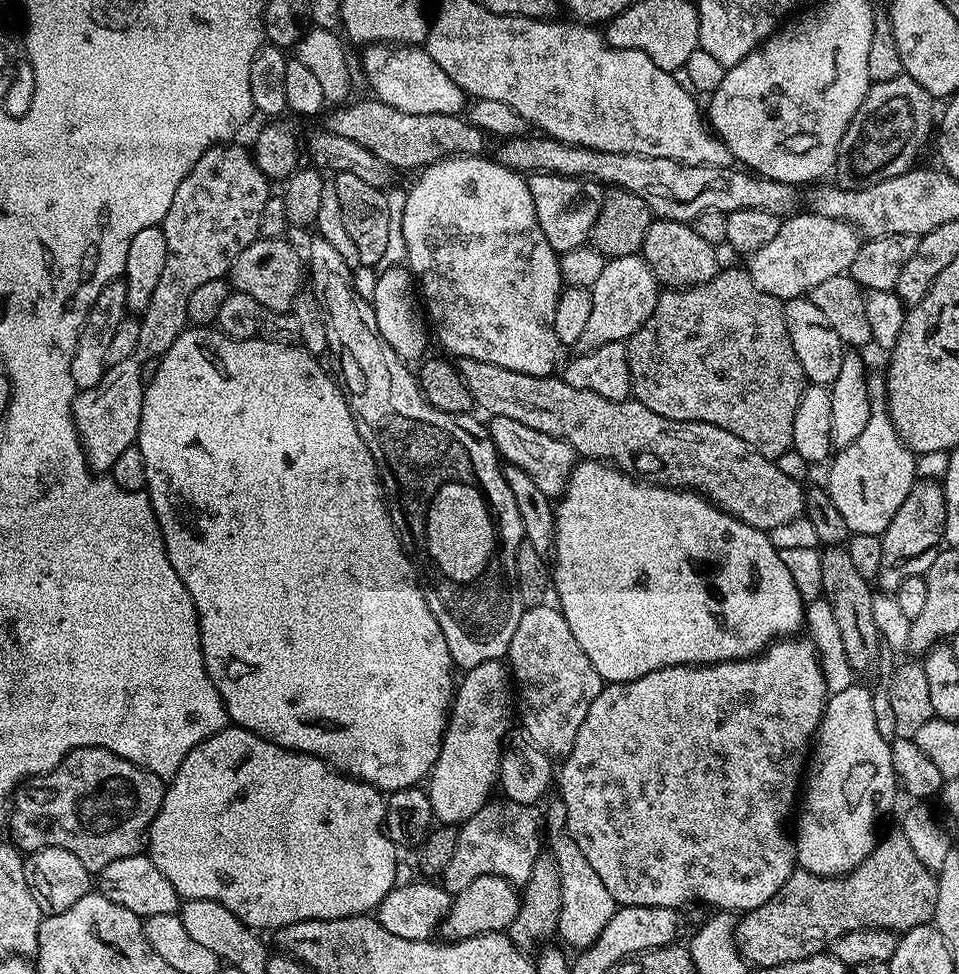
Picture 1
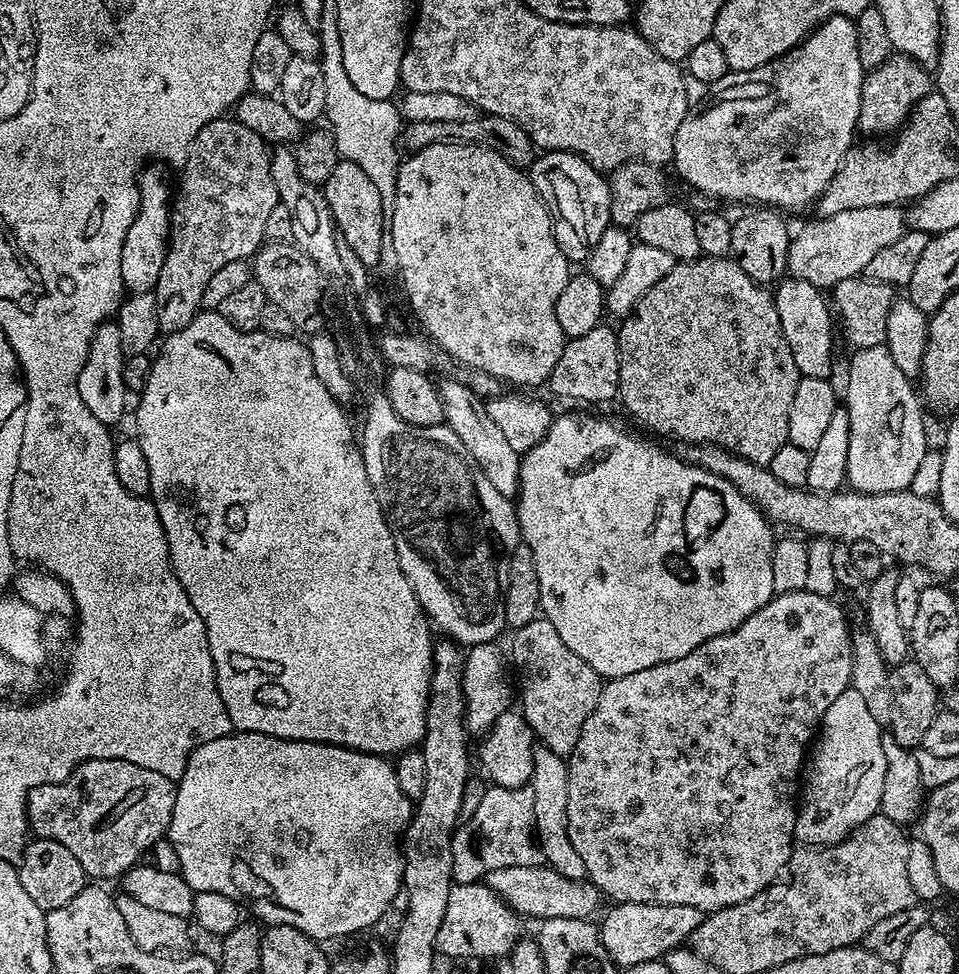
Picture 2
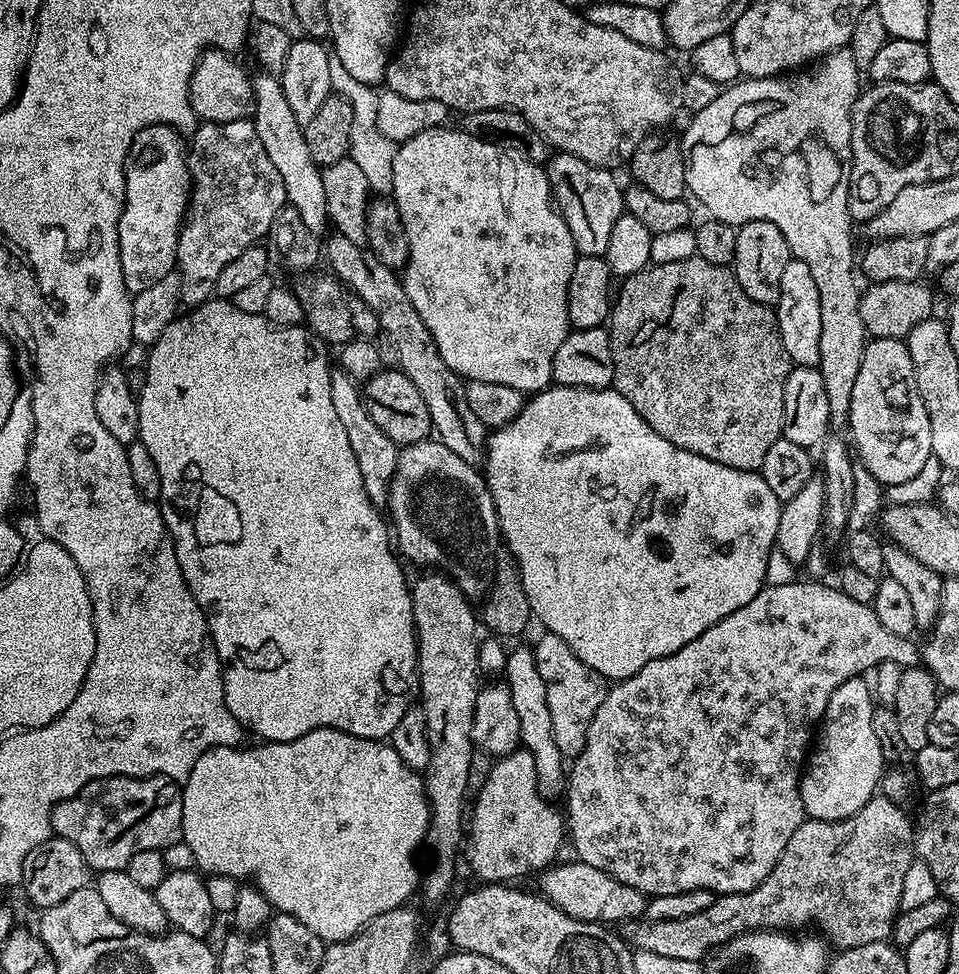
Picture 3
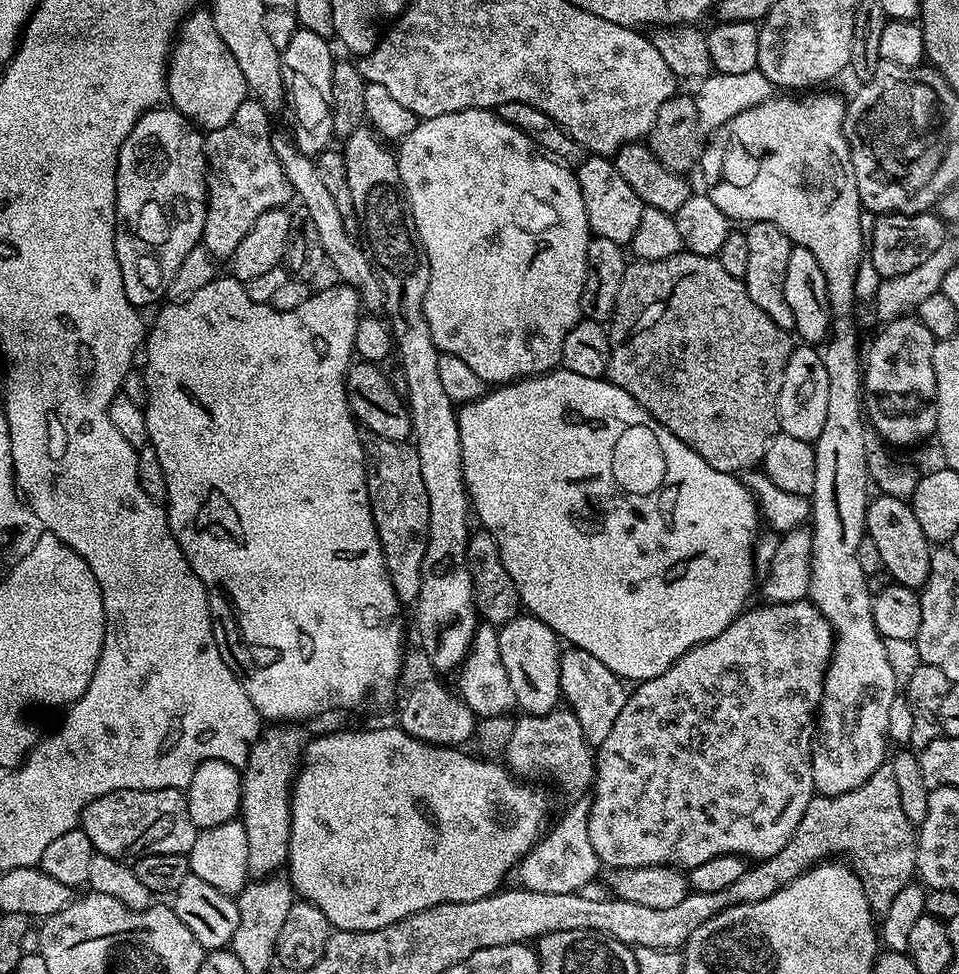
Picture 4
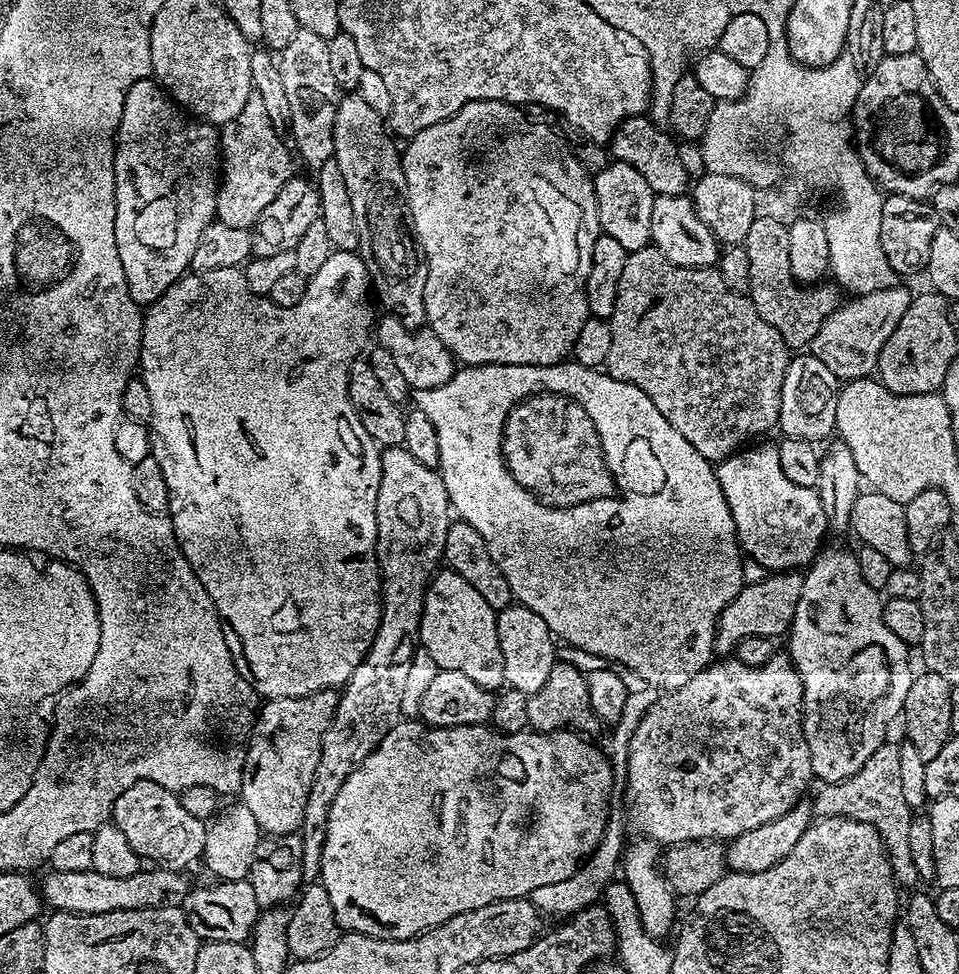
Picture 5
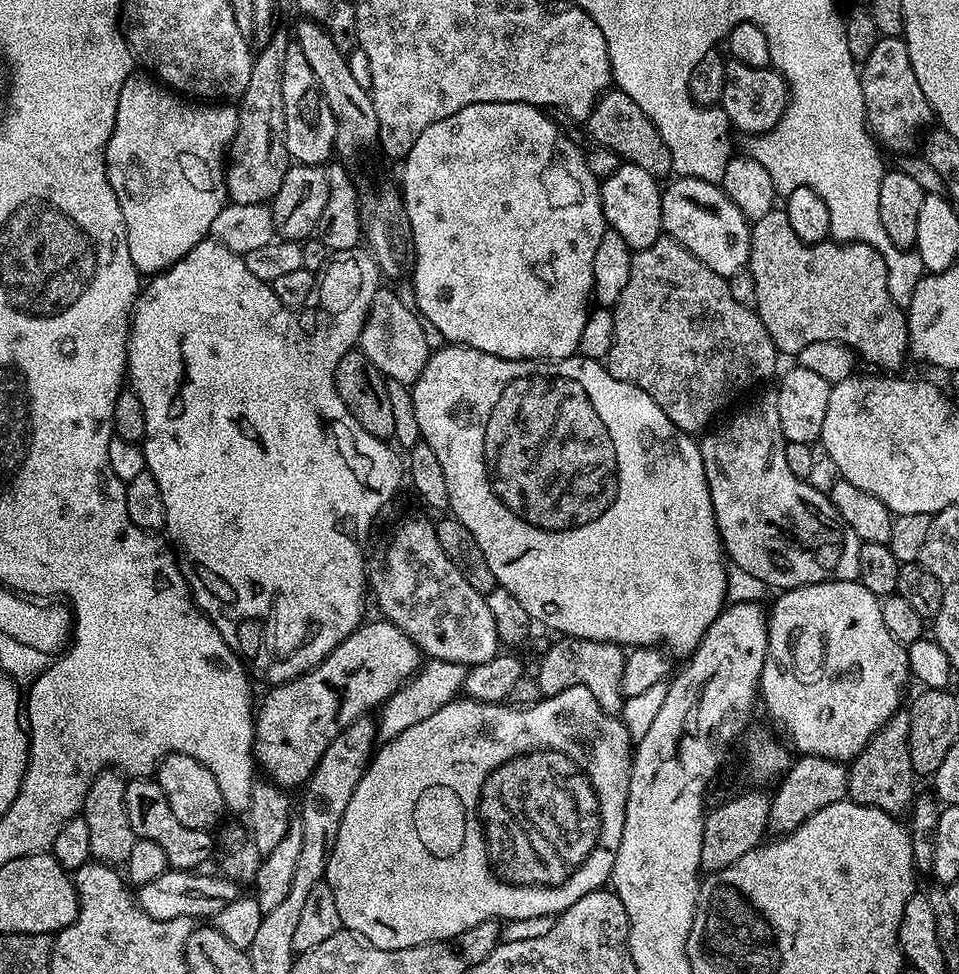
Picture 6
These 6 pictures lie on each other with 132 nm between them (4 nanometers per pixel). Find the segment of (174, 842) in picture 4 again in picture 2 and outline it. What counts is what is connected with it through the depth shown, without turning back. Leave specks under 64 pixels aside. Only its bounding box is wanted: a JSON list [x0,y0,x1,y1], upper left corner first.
[28,758,176,882]

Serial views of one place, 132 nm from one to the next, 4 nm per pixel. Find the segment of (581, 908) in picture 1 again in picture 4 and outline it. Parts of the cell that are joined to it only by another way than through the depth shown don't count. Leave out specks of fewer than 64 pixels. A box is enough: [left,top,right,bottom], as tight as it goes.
[498,614,561,716]

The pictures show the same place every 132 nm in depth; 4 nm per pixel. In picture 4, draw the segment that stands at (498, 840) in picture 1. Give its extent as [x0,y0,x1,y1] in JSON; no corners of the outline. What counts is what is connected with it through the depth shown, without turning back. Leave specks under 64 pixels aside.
[502,710,594,794]

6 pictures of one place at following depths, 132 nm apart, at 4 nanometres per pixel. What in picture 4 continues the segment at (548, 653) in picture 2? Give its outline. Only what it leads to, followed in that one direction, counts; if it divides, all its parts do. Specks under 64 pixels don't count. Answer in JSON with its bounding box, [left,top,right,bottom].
[560,646,628,746]

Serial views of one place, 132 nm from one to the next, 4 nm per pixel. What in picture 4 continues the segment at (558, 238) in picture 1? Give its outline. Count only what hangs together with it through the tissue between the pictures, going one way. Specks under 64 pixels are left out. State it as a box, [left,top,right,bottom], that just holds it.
[575,154,646,246]

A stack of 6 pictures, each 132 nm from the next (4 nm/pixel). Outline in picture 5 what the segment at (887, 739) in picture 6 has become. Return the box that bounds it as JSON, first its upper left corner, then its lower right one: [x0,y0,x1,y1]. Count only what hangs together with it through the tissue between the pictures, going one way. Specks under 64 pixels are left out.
[814,742,918,885]

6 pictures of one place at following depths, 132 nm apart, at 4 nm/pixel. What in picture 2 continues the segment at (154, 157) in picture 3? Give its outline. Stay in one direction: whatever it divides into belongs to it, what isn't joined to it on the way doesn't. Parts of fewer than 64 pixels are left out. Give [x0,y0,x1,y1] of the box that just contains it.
[122,166,170,293]

